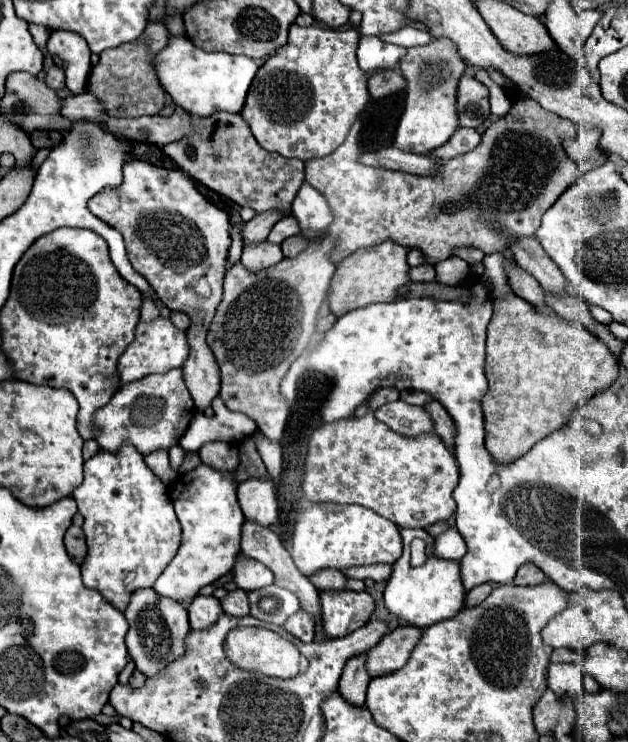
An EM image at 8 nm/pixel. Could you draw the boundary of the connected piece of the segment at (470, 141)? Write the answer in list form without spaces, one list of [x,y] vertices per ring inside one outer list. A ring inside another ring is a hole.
[[[457,128],[453,138],[447,144],[443,144],[441,148],[433,150],[431,156],[439,158],[439,160],[451,160],[451,158],[455,158],[459,154],[465,154],[465,152],[473,150],[479,142],[481,142],[481,134],[477,130],[473,130],[473,128]]]

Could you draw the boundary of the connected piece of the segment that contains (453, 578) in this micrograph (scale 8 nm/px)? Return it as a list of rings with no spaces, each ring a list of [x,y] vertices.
[[[403,528],[401,536],[403,536],[403,554],[393,564],[393,572],[387,580],[385,606],[389,608],[391,614],[401,618],[405,624],[411,624],[417,628],[427,628],[435,622],[453,618],[465,606],[465,594],[467,594],[461,582],[459,562],[431,556],[427,564],[415,568],[409,564],[409,544],[413,542],[413,538],[423,538],[427,544],[433,544],[435,538],[419,528]]]

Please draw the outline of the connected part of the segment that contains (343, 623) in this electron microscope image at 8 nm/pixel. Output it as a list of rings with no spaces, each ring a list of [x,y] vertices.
[[[325,590],[321,592],[321,606],[327,638],[339,638],[367,624],[375,604],[367,592]]]

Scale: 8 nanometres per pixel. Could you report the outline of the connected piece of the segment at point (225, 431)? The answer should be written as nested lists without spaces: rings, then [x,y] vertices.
[[[219,396],[213,400],[211,406],[213,406],[215,414],[211,418],[205,414],[195,414],[187,432],[179,440],[179,444],[185,452],[196,452],[205,442],[213,442],[213,440],[237,444],[257,432],[255,420],[251,420],[245,414],[231,412]]]

